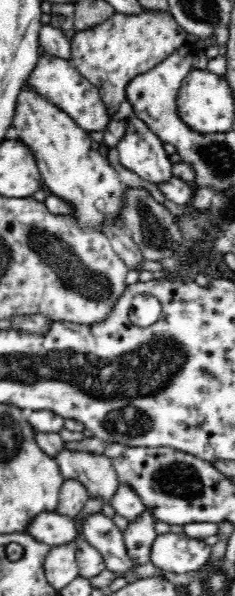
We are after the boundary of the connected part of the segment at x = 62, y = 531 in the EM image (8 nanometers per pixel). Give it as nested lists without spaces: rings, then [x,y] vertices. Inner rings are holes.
[[[43,512],[40,513],[32,522],[31,525],[27,528],[27,534],[30,534],[36,541],[45,543],[50,547],[54,547],[60,544],[73,545],[79,539],[76,539],[78,535],[78,520],[71,519],[70,517],[65,517],[56,512]]]

